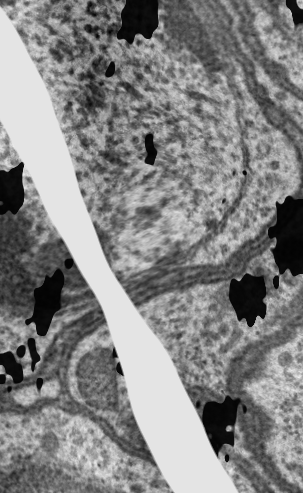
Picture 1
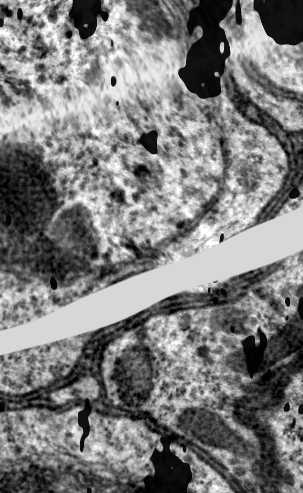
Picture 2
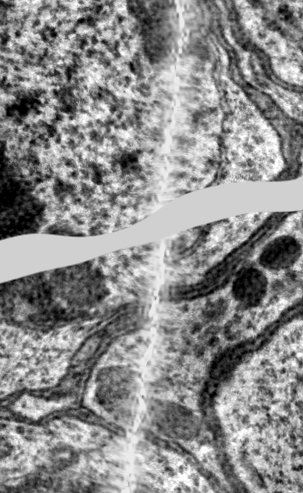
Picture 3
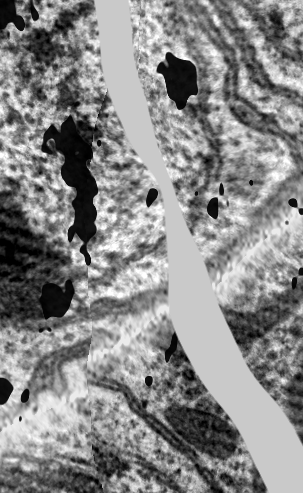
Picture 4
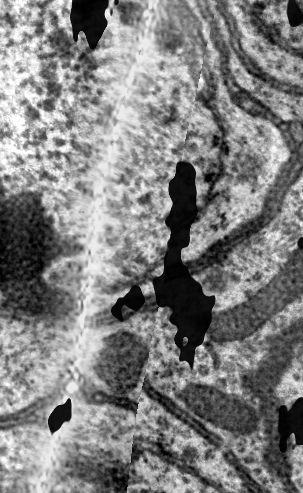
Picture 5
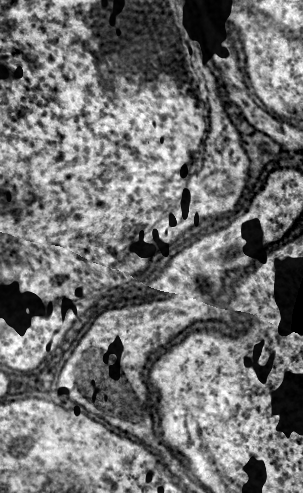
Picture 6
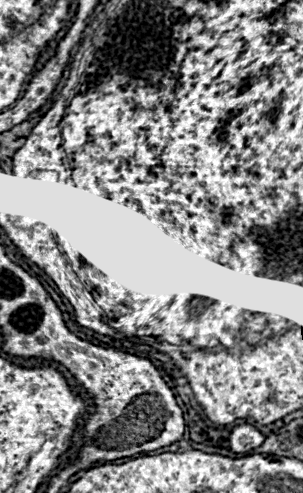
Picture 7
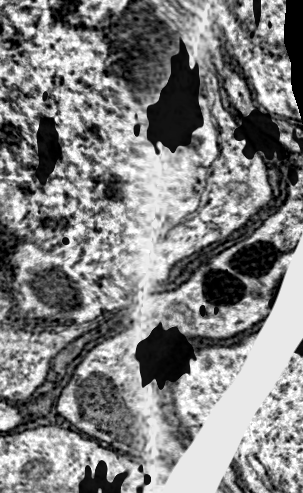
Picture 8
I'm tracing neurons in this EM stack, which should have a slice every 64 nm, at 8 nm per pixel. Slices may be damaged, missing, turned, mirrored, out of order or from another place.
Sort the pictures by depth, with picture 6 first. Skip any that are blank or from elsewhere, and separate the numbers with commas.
6, 7, 8, 3, 1, 2, 5, 4

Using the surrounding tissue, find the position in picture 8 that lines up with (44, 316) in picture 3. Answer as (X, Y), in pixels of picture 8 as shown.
(18, 315)

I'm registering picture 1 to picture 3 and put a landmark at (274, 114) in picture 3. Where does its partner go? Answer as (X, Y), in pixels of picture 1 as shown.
(295, 129)

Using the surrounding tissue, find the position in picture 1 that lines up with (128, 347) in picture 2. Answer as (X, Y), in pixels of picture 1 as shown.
(98, 344)

